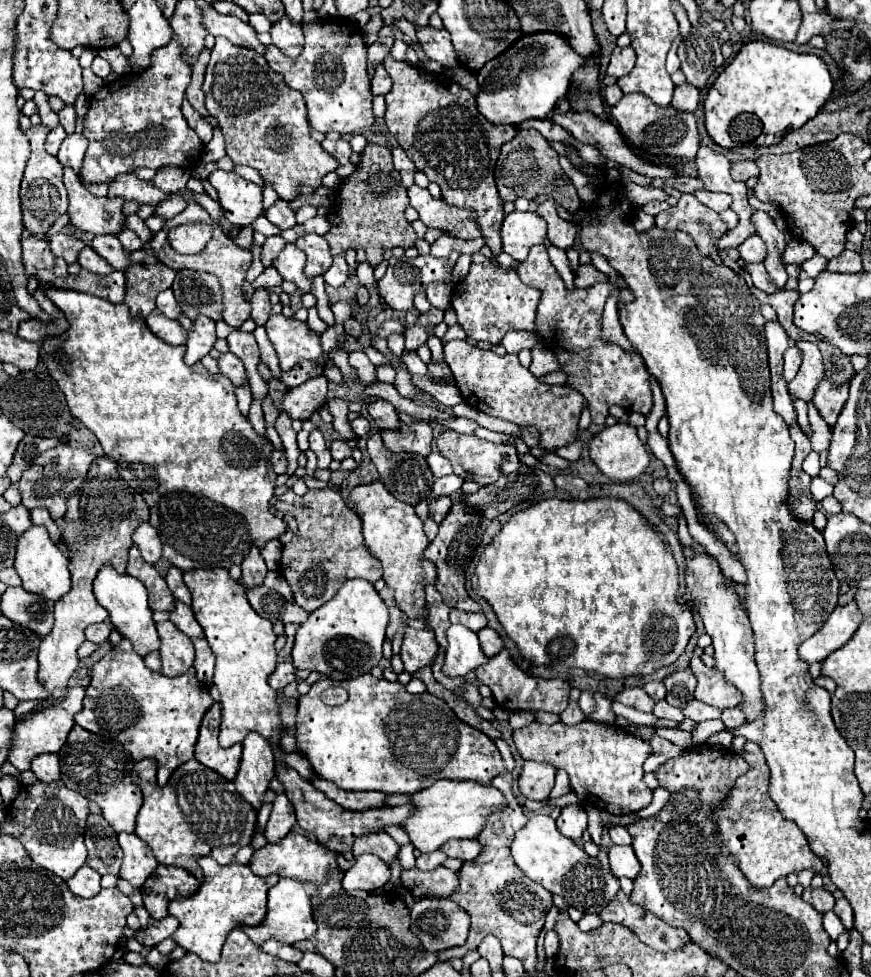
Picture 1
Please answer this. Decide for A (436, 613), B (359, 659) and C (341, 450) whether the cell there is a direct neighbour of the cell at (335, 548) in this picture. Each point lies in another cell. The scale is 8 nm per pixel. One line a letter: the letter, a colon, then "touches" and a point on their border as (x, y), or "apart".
A: apart
B: touches (338, 590)
C: apart

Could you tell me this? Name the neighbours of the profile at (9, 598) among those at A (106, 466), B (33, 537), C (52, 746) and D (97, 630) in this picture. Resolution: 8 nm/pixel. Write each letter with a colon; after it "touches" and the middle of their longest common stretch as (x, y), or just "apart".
A: touches (53, 620)
B: touches (37, 594)
C: apart
D: apart

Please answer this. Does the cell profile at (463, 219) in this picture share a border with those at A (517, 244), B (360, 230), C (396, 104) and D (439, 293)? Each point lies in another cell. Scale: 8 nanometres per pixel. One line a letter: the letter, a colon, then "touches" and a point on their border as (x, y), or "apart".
A: apart
B: touches (408, 196)
C: touches (466, 208)
D: apart

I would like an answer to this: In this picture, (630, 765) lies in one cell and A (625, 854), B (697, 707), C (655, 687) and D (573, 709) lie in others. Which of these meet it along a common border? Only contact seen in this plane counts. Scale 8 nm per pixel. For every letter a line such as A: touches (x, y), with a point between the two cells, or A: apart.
A: apart
B: apart
C: apart
D: touches (572, 724)

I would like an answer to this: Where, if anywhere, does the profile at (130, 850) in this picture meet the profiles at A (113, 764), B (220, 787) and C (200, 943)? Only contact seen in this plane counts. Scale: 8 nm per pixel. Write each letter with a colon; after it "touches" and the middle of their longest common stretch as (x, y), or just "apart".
A: touches (126, 832)
B: touches (148, 847)
C: apart

